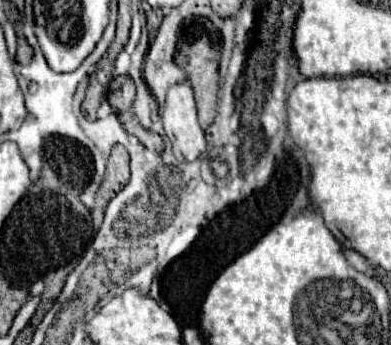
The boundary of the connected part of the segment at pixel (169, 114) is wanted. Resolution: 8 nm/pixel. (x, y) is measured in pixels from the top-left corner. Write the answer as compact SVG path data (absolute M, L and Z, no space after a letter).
M178 83L168 89L162 121L178 161L196 161L206 151L204 129L198 125L194 95L188 83Z

